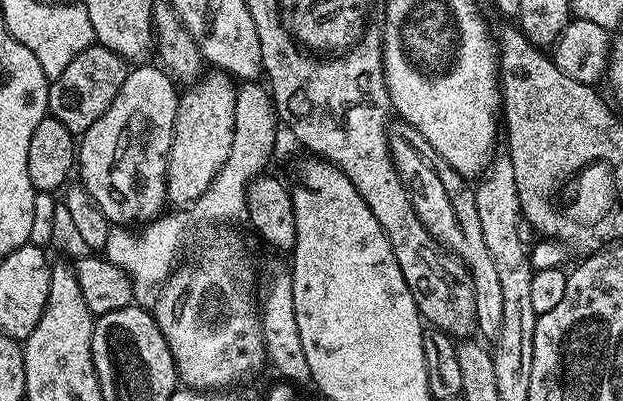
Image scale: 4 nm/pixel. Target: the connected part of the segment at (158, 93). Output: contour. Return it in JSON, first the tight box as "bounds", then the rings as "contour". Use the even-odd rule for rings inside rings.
{"bounds":[76,64,180,224],"contour":[[[146,64],[135,65],[138,67],[136,67],[135,70],[133,67],[133,69],[127,73],[124,84],[120,88],[116,100],[112,100],[108,112],[104,112],[104,116],[100,116],[100,120],[96,120],[96,124],[92,124],[92,128],[88,128],[86,133],[81,135],[80,141],[76,146],[76,170],[79,175],[82,173],[82,178],[80,178],[81,185],[85,186],[87,192],[92,196],[92,200],[100,208],[100,212],[104,212],[104,216],[112,224],[149,223],[163,213],[162,206],[164,207],[164,203],[166,202],[166,162],[170,159],[170,145],[174,139],[174,121],[176,120],[176,108],[178,107],[180,90],[174,79],[162,69],[161,65],[142,65]]]}

